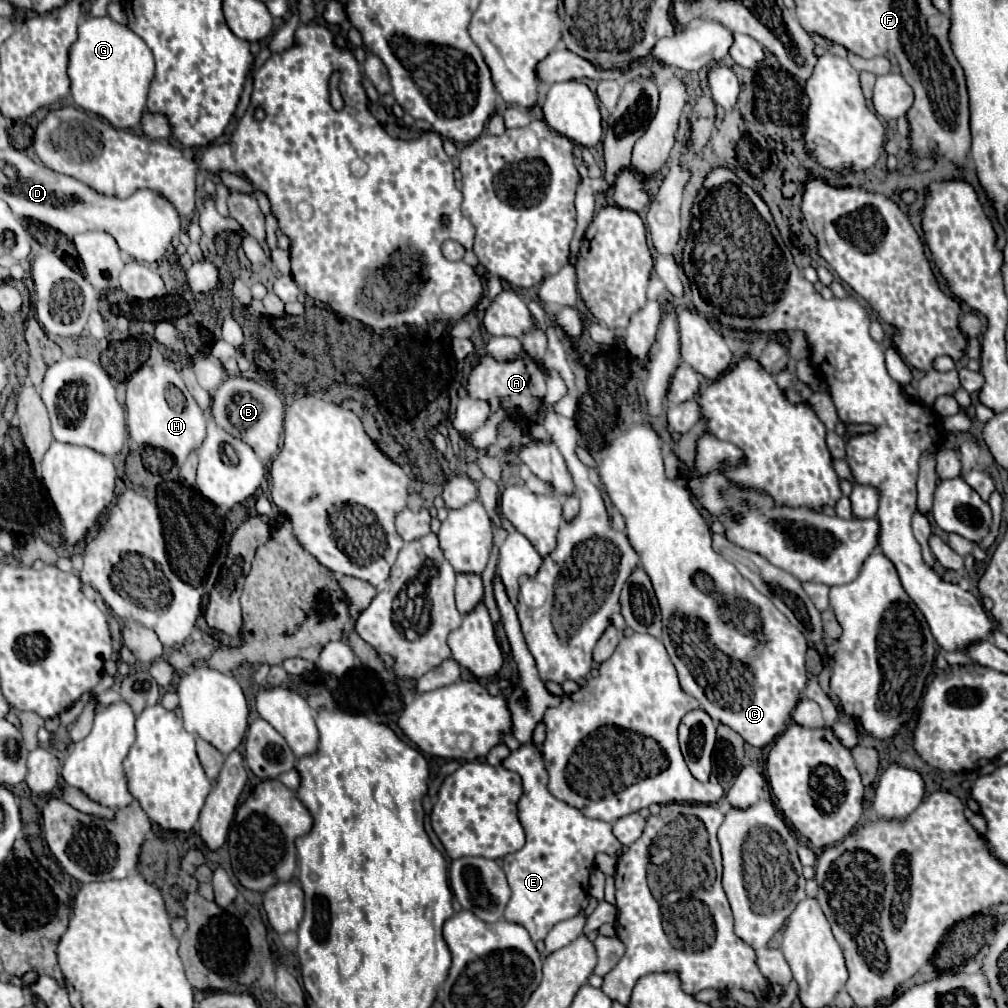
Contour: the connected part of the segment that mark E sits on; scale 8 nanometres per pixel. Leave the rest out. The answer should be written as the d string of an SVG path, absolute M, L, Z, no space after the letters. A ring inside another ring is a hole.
M523 745L519 751L511 753L505 761L503 767L509 771L515 771L523 779L523 797L519 799L519 819L525 827L527 833L527 843L521 851L509 853L503 859L503 869L511 887L511 899L505 907L505 919L523 925L533 941L545 939L547 933L563 919L571 919L581 911L581 901L587 897L587 887L589 887L589 875L595 869L595 853L603 851L607 855L615 855L621 851L621 843L613 837L611 833L611 823L599 821L599 819L589 819L585 817L579 809L555 799L547 791L547 771L543 763L541 751L537 751L533 745Z

